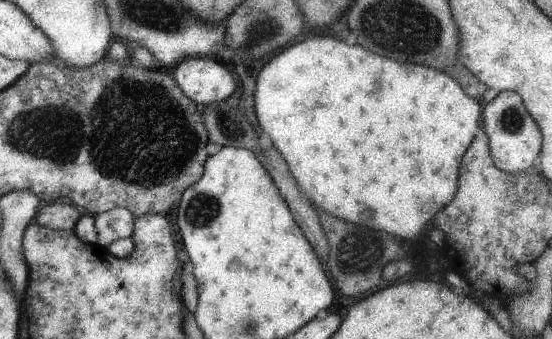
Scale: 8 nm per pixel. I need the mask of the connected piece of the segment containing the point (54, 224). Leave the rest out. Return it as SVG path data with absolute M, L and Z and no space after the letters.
M67 202L45 203L37 210L33 222L42 228L50 230L73 230L78 218L80 218L78 208Z

